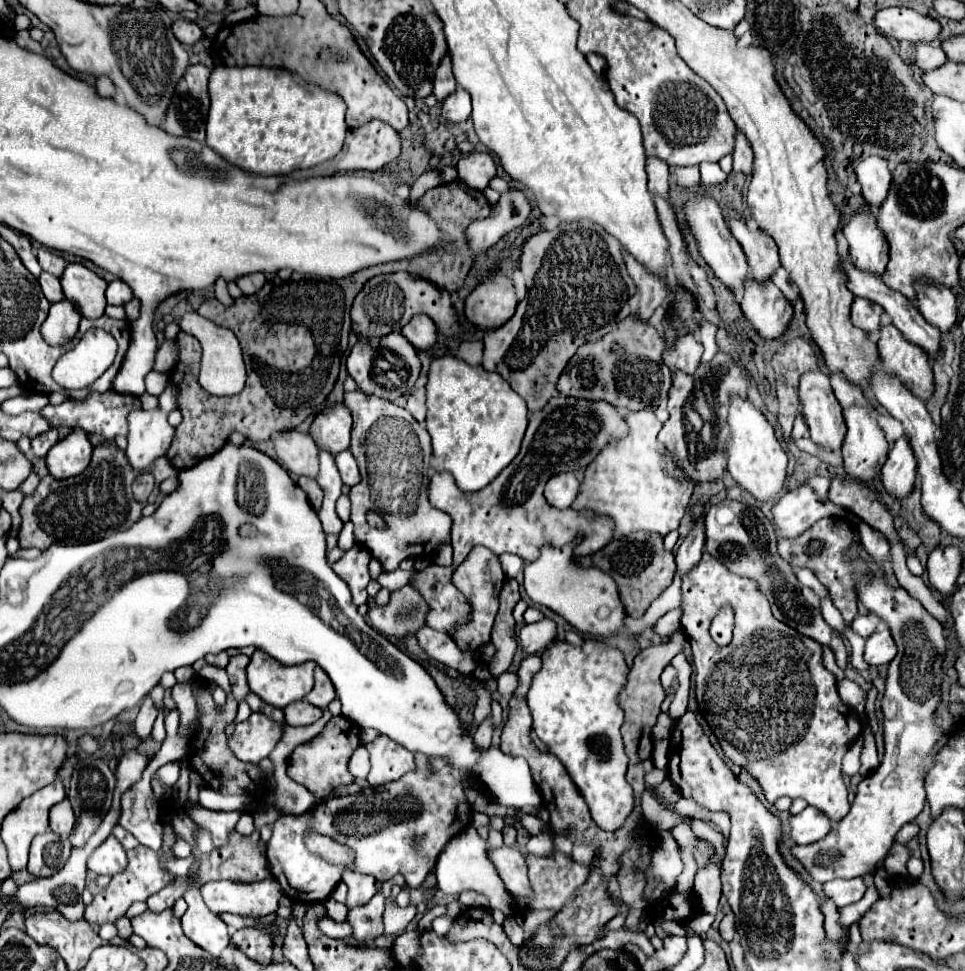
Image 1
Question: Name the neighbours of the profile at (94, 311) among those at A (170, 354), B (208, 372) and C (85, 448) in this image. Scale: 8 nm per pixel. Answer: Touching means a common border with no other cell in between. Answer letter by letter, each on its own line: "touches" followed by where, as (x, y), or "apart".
A: apart
B: apart
C: apart

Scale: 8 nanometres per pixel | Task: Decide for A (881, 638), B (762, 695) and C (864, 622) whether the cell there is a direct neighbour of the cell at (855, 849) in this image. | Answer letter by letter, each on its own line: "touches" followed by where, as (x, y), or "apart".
A: touches (894, 642)
B: touches (844, 816)
C: touches (877, 616)

